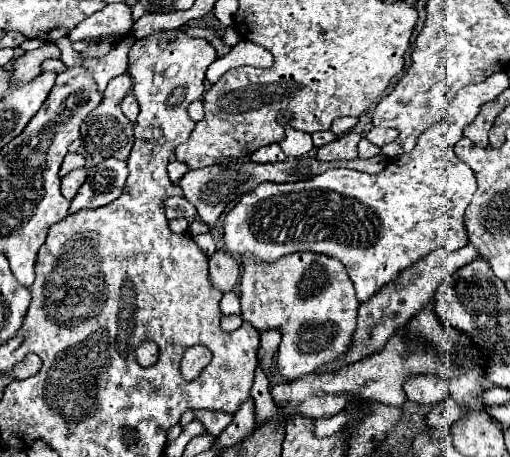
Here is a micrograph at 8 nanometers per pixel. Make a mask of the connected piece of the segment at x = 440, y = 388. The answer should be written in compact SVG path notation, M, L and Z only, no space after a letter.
M413 375L403 383L409 401L419 405L437 405L449 395L447 383L439 375Z

